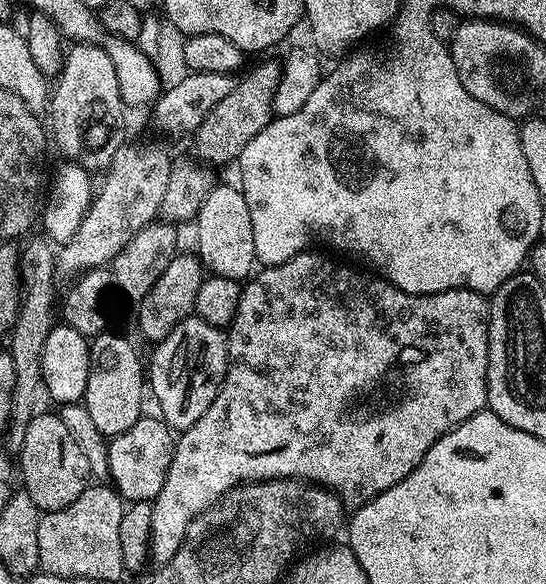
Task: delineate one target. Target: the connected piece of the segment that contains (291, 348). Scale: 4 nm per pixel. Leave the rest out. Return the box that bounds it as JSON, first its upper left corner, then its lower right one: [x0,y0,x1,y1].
[149,254,489,564]

